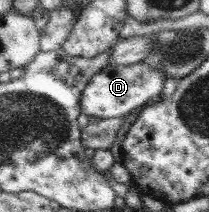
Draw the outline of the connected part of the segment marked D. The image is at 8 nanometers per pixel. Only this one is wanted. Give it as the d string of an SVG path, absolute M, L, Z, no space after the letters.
M145 63L107 65L103 70L95 73L81 91L80 113L98 118L120 117L135 107L141 107L151 98L160 97L163 84L163 73L157 69L149 69Z

